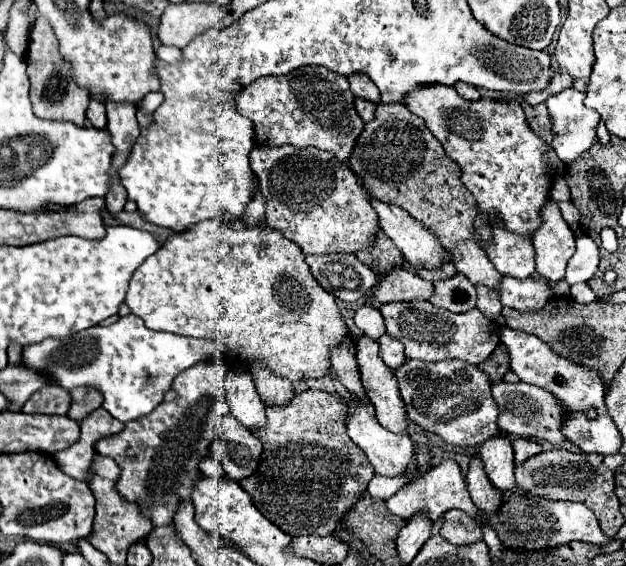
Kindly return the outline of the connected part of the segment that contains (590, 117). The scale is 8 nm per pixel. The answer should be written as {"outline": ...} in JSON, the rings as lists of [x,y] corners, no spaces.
{"outline":[[[567,88],[567,90],[555,94],[547,100],[547,108],[554,123],[551,130],[555,133],[551,146],[553,146],[555,154],[559,156],[559,160],[563,162],[563,170],[567,170],[567,166],[579,154],[587,152],[597,142],[597,124],[601,122],[601,118],[595,110],[585,108],[583,100],[585,100],[585,92],[577,92],[577,90],[571,90],[571,88]]]}

